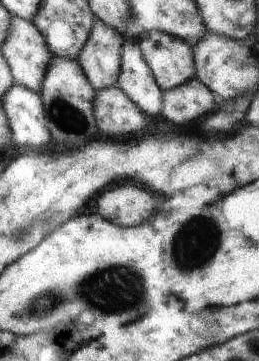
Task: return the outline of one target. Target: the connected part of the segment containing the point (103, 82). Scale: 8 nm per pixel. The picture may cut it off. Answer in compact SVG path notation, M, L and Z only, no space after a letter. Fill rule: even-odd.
M99 20L95 25L91 40L78 61L98 91L118 86L123 73L126 43L126 37L105 21Z

